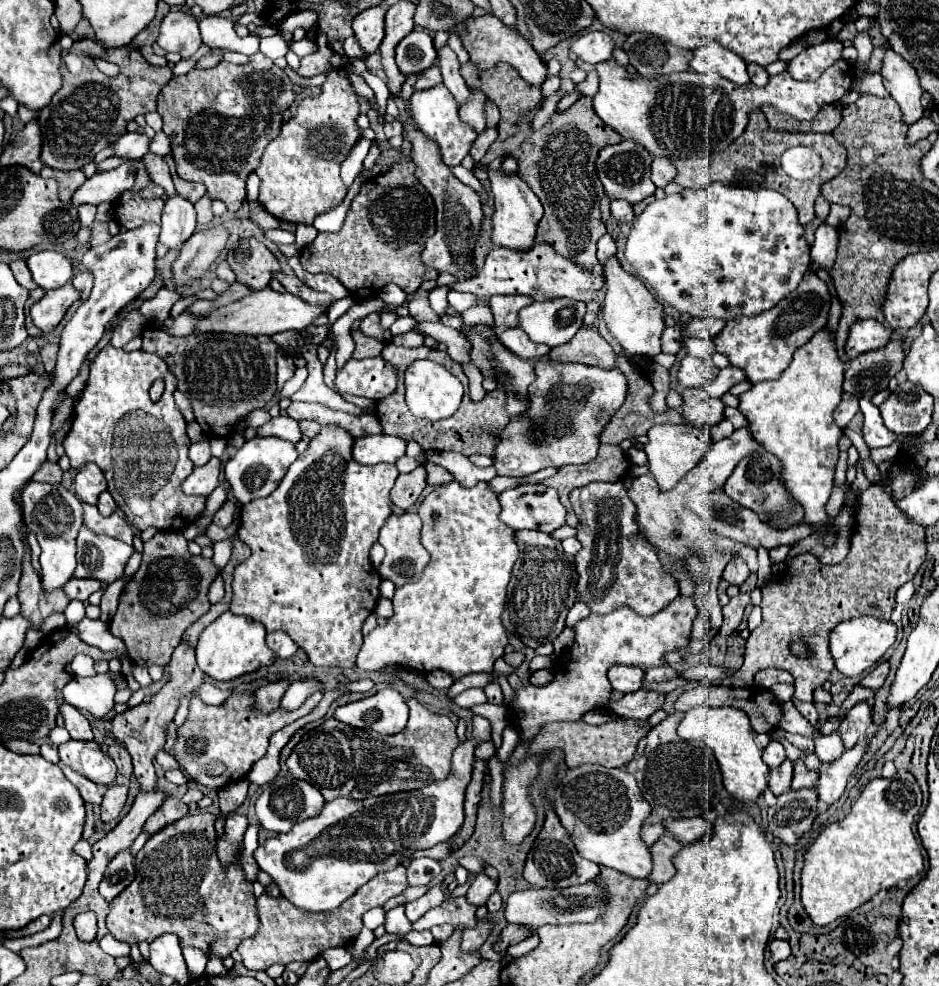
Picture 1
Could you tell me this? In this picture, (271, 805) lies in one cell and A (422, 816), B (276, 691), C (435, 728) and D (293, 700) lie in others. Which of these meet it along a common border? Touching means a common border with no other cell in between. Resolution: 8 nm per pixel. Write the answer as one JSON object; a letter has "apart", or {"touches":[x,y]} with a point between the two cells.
{"A":{"touches":[312,816]},"B":"apart","C":{"touches":[310,784]},"D":"apart"}

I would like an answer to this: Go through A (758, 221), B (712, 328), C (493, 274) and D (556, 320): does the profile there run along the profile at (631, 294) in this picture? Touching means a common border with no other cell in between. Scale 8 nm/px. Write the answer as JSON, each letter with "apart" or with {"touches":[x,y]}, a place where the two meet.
{"A":{"touches":[660,301]},"B":"apart","C":{"touches":[603,278]},"D":"apart"}

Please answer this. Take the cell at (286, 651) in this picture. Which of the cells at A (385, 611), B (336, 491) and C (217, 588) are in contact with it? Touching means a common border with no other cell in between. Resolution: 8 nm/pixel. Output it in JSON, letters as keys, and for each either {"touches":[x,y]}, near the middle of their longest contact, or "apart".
{"A":"apart","B":{"touches":[286,634]},"C":"apart"}

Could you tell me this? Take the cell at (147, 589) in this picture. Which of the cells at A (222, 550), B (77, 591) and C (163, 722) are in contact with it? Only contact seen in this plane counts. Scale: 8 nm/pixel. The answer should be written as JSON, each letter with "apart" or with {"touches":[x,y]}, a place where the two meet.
{"A":{"touches":[215,564]},"B":"apart","C":{"touches":[172,652]}}

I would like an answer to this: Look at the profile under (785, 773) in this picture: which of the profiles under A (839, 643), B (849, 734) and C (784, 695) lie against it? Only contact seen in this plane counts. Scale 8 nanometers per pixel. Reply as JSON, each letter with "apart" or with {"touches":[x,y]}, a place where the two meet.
{"A":"apart","B":"apart","C":"apart"}

